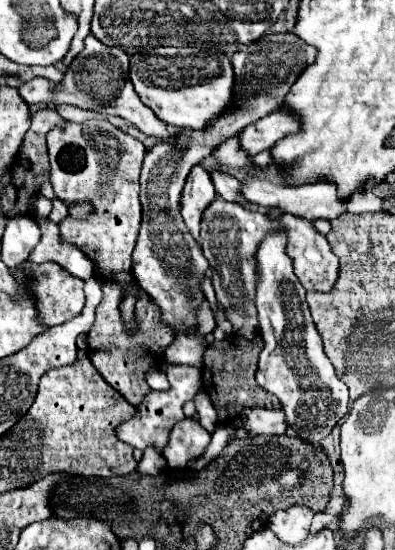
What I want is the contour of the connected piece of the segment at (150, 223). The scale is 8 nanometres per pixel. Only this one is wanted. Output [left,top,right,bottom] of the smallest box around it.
[133,32,317,370]

